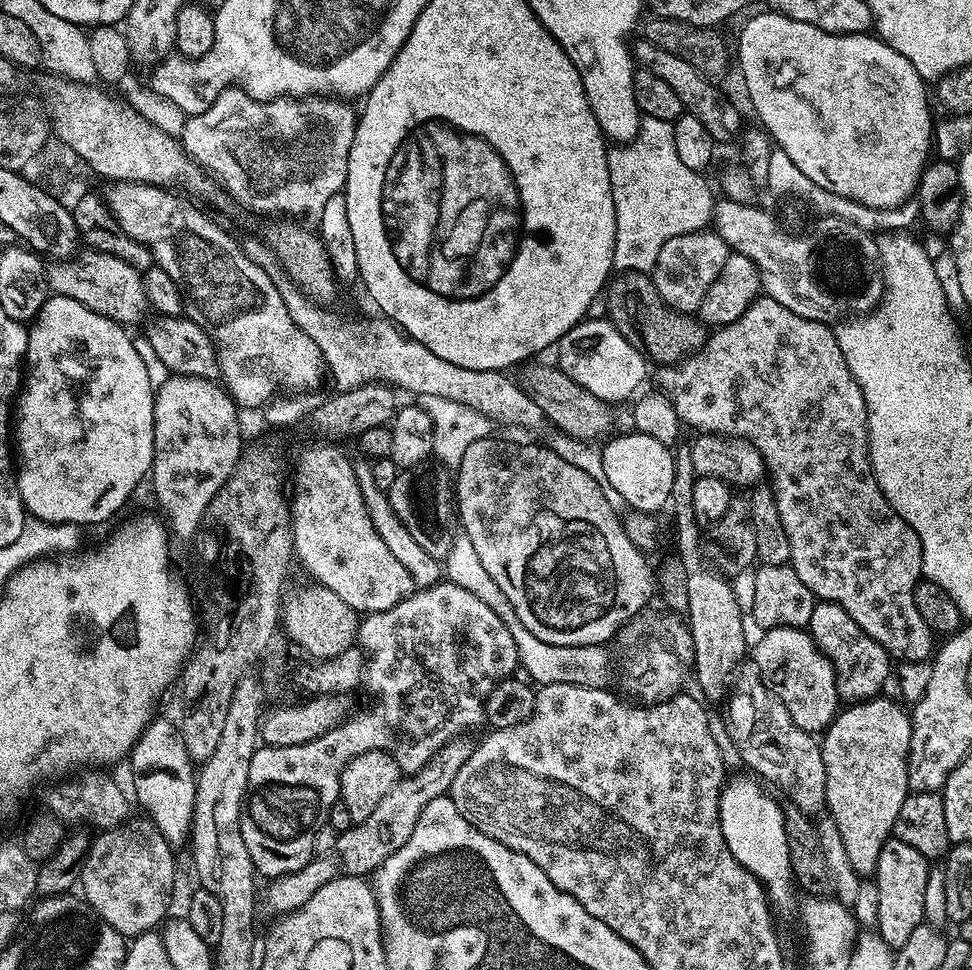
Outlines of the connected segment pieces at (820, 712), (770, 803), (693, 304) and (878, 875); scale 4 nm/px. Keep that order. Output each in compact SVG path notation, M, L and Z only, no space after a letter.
M770 628L763 633L764 636L751 649L750 656L756 659L755 671L760 673L760 679L764 681L764 687L779 700L782 706L790 714L794 726L813 734L823 733L836 718L838 705L841 703L840 695L836 689L836 675L830 666L830 662L816 648L812 637L802 628Z
M729 779L725 783L724 791L720 793L722 838L726 838L730 854L734 854L734 858L738 858L738 862L756 876L773 901L788 900L792 896L794 869L790 846L786 846L784 810L781 801L775 800L775 795L767 796L759 788L761 785L752 780Z
M701 230L670 238L670 242L658 250L658 258L650 273L662 302L679 312L699 313L702 298L706 296L710 282L714 282L722 270L729 251L726 242L714 230Z
M889 838L882 846L882 854L878 854L878 866L874 873L874 883L878 890L878 922L875 929L889 949L895 950L906 946L913 930L924 923L924 907L926 906L926 878L930 861L914 846L906 846L906 842Z

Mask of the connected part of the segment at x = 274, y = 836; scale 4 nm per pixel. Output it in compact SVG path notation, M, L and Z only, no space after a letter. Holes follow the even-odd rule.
M449 582L435 584L433 588L413 591L402 602L390 606L390 610L369 612L360 621L358 633L359 647L367 650L370 655L366 660L366 671L363 683L368 683L376 705L362 716L352 715L345 719L337 728L331 728L326 734L314 738L314 742L306 742L302 746L267 746L257 747L254 758L250 762L250 778L248 779L248 795L246 797L246 811L240 817L242 842L246 842L246 850L250 850L252 864L261 877L275 878L294 874L302 870L305 863L303 844L315 834L327 821L328 811L340 799L340 771L343 770L358 754L367 752L389 752L398 762L401 773L411 774L422 770L446 746L446 742L457 739L461 735L460 728L472 728L479 720L485 719L484 702L489 692L509 679L520 663L518 646L514 638L507 632L506 626L500 621L490 607L462 589ZM430 596L442 596L444 604L444 622L448 622L456 630L466 630L470 640L478 646L478 668L474 676L416 676L416 662L420 654L426 656L426 622L430 630Z

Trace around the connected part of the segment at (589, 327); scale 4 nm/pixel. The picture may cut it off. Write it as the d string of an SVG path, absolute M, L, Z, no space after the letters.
M606 318L581 320L558 341L555 352L558 367L578 386L594 394L594 398L605 402L624 402L628 400L627 396L635 397L641 391L640 383L649 367L644 353L630 346L630 342L626 342L626 338L622 338L622 334L618 334L616 327Z

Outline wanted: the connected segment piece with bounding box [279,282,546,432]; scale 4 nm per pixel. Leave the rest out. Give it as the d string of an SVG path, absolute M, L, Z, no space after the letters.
M284 282L279 285L287 312L295 325L313 338L323 355L330 376L338 376L339 391L356 388L356 382L371 378L383 382L401 393L413 392L416 398L434 394L434 398L450 398L450 402L462 402L470 410L478 410L489 422L509 424L512 428L525 428L528 432L540 432L546 428L544 411L520 387L515 379L501 370L466 370L466 366L454 366L446 358L438 358L434 350L426 350L417 340L409 338L395 324L384 318L373 318L368 327L366 342L356 326L350 326L350 334L332 316L321 314L317 305L295 285Z

